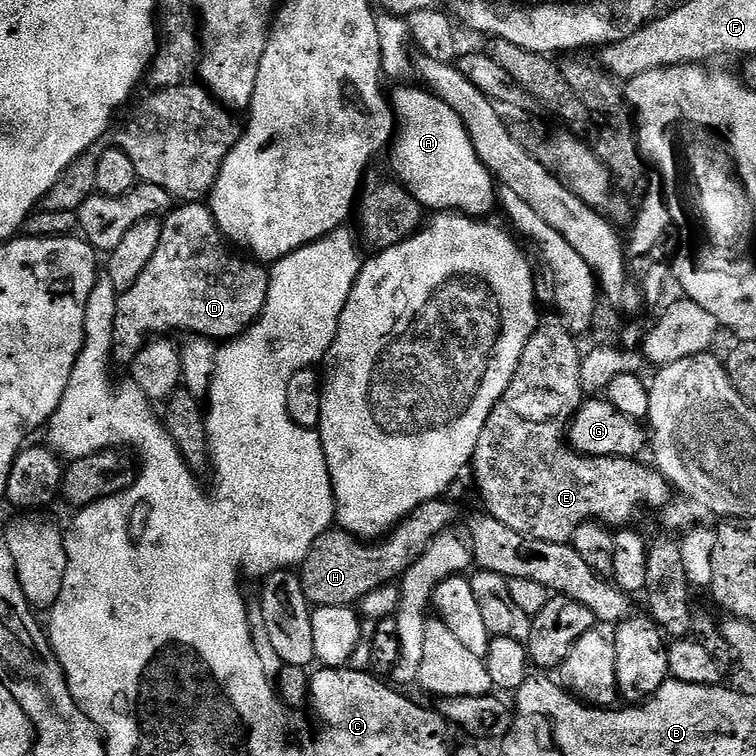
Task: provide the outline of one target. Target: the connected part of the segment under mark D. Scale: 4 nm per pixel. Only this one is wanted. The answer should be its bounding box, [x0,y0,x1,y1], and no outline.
[112,203,269,365]

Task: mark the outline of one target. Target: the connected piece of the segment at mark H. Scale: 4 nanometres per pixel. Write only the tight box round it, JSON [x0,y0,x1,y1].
[298,498,455,608]

